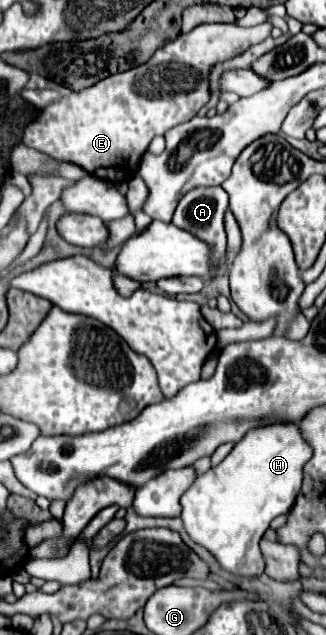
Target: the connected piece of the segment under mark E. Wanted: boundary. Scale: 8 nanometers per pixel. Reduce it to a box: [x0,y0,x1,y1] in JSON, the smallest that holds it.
[23,23,271,181]

